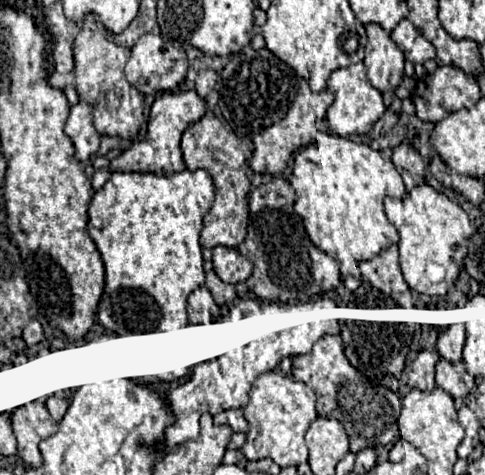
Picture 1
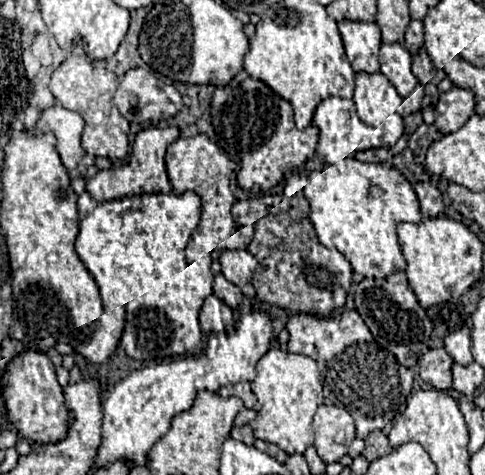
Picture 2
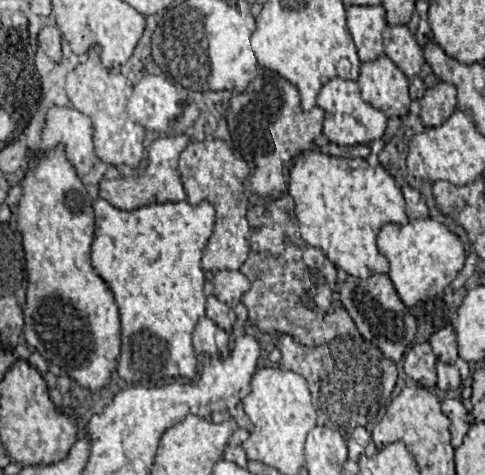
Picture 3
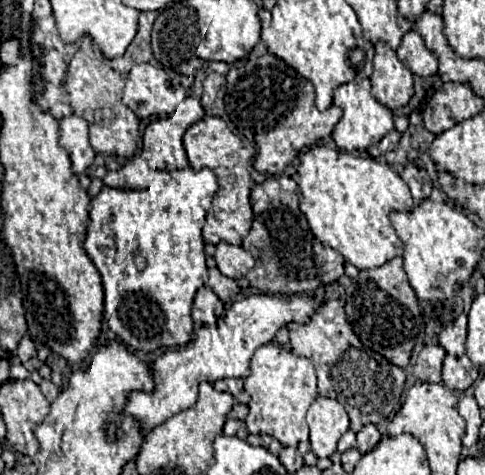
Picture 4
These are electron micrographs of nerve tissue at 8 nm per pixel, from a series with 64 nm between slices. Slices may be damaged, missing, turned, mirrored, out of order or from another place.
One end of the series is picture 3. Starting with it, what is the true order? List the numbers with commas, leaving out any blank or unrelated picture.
3, 2, 4, 1

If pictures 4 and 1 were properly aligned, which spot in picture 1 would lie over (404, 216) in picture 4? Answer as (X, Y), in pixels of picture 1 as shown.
(397, 209)

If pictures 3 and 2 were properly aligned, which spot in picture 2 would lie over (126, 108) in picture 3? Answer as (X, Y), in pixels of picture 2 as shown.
(111, 103)

